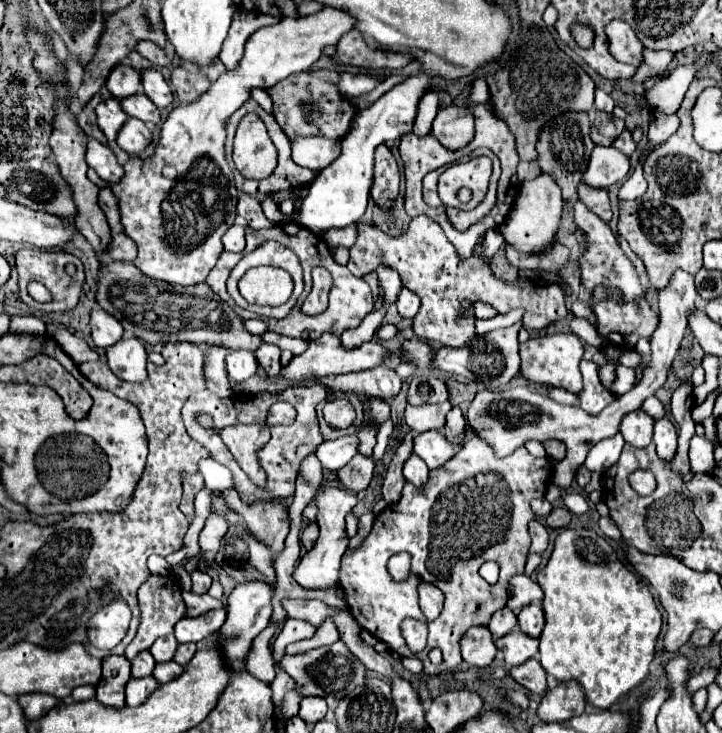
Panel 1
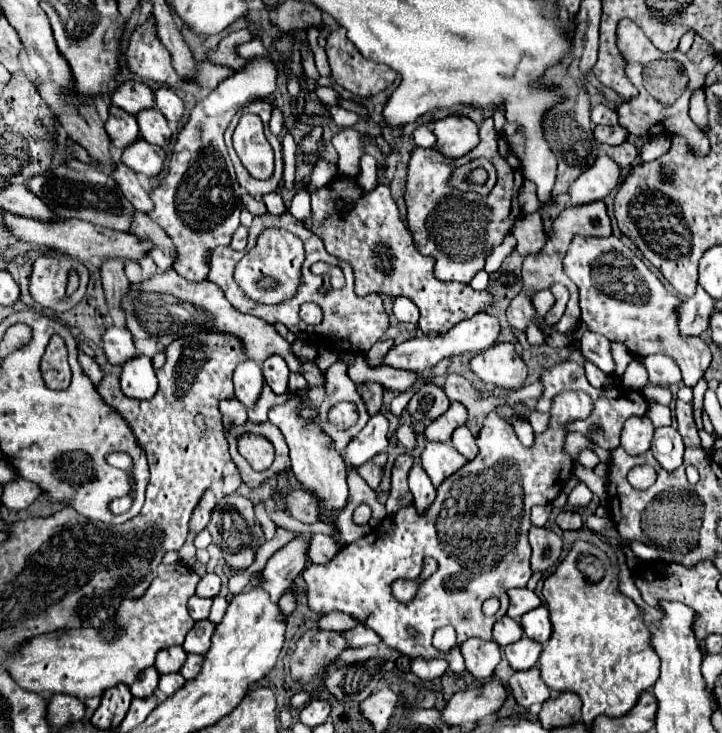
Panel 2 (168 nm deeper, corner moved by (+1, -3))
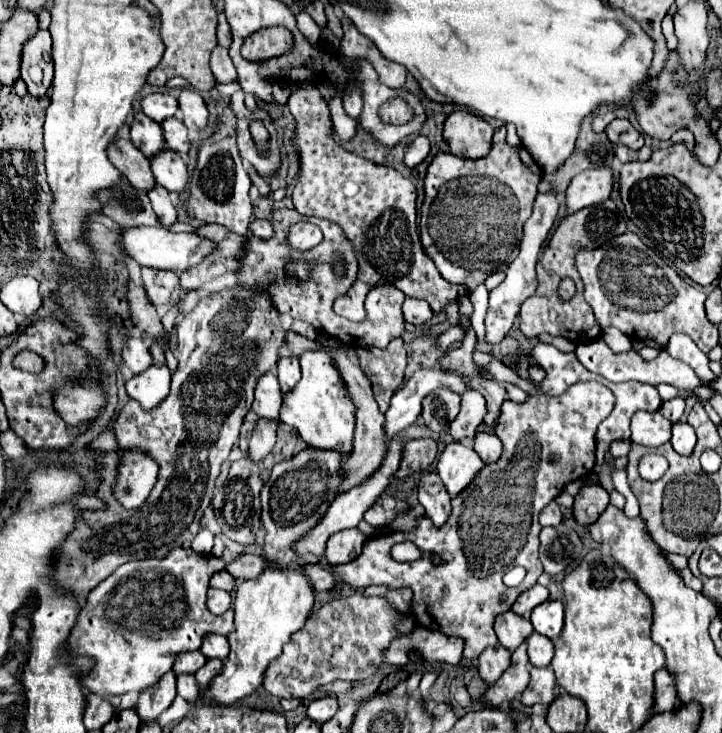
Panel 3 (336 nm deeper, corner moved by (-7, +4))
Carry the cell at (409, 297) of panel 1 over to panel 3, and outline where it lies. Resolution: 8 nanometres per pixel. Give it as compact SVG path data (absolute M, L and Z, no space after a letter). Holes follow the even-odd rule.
M406 297L404 305L402 305L402 313L404 313L404 319L412 325L420 325L420 323L426 323L432 319L432 309L426 301L422 299L412 299L412 297Z

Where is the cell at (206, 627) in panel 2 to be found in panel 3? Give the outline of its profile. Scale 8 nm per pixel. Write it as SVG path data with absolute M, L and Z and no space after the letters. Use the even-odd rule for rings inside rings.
M208 633L204 639L202 639L202 647L200 651L210 659L210 657L216 657L216 659L226 659L228 657L228 639L222 637L222 635L214 635L214 633Z

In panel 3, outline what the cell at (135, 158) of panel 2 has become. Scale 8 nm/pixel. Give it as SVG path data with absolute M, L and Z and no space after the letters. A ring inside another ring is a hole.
M170 149L160 151L156 157L150 159L150 169L156 183L166 187L168 191L180 193L188 183L186 163L176 151L170 151Z

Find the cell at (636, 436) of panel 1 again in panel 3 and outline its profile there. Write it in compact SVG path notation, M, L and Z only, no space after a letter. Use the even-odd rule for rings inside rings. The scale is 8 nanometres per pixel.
M638 411L632 417L632 443L644 445L644 447L660 447L666 441L670 441L670 427L672 423L662 417L658 411Z

